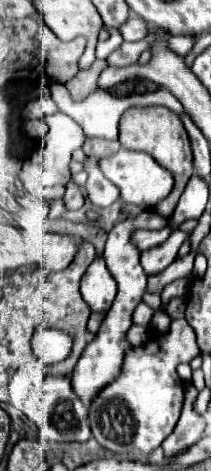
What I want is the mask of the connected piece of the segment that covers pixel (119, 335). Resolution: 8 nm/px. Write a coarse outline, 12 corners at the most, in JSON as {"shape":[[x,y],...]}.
{"shape":[[152,211],[108,233],[104,261],[116,299],[72,371],[72,389],[90,405],[132,347],[126,331],[148,275],[134,229],[162,229]]}

